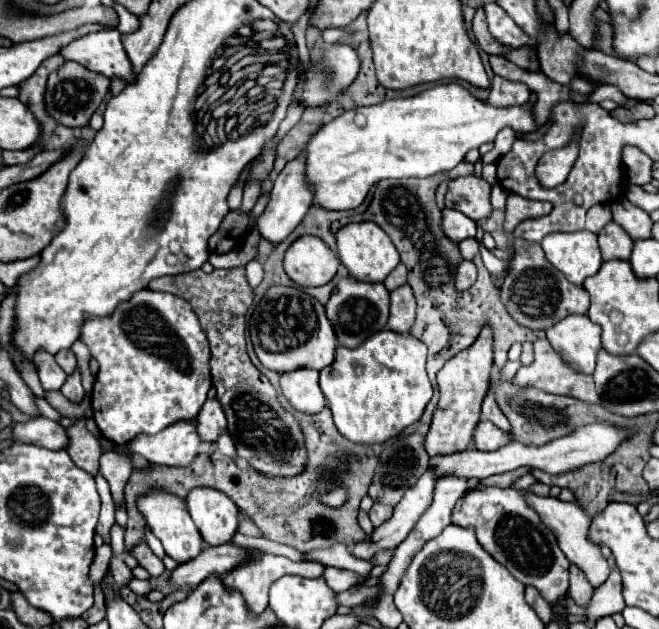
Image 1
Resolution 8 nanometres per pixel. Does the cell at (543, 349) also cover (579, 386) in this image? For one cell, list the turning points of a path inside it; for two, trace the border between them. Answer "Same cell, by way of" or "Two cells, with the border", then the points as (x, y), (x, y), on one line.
Same cell, by way of (538, 354)

